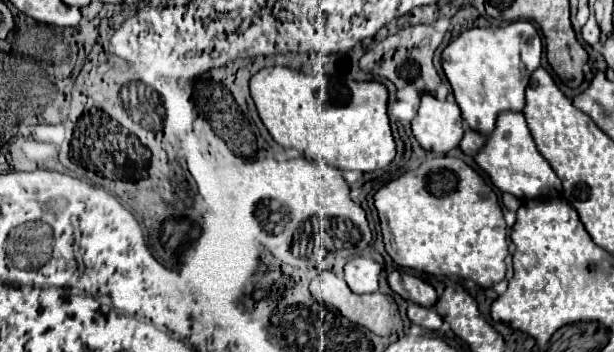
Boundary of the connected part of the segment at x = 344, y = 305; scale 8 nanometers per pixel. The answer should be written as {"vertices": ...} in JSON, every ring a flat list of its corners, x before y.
{"vertices":[[319,272,319,276,311,282,311,294,325,304,335,306,349,322,355,322,359,326,369,328,377,336,391,336,399,330,403,330,403,320,399,316,397,304,391,296,373,292,373,294,355,294,349,290,349,286,343,282,343,278,337,278,333,272]]}

